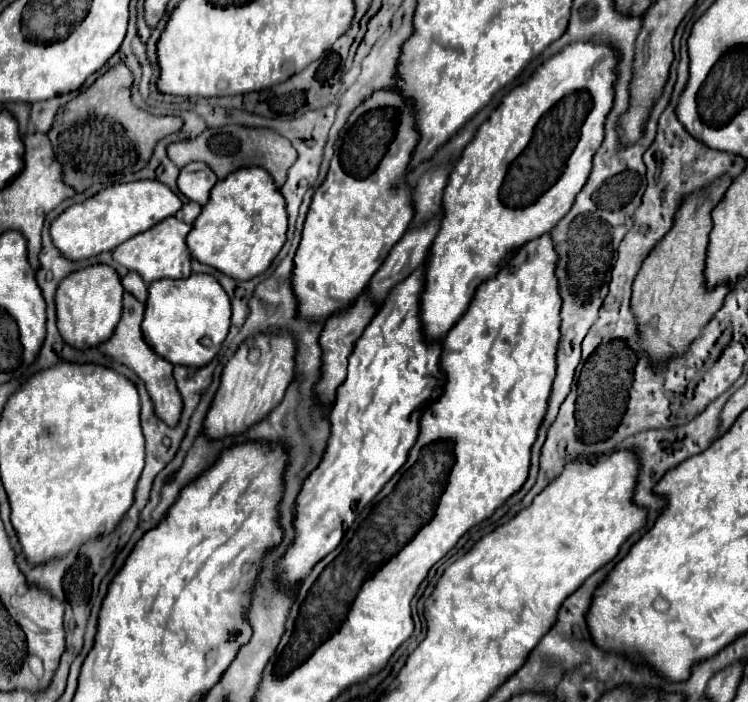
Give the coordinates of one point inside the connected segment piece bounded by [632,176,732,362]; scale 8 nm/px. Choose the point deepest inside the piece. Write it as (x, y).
(670, 299)

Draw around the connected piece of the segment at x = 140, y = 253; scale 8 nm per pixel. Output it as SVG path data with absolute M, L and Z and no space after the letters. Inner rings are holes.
M172 216L172 218L162 220L154 228L130 238L128 242L120 244L112 256L124 268L138 272L146 284L152 284L154 280L162 280L162 278L172 278L172 280L188 278L192 274L190 272L190 250L186 246L188 232L190 232L190 226Z

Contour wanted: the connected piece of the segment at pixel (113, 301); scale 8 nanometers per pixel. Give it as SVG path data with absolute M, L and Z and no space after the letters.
M106 264L88 266L68 276L68 280L64 280L56 292L58 330L64 342L76 350L100 346L112 334L112 328L116 328L120 322L122 294L124 290L116 270Z

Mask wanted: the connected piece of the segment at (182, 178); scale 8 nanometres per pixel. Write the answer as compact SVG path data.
M192 162L180 170L178 190L192 202L204 206L208 202L210 190L216 184L216 174L202 162Z

